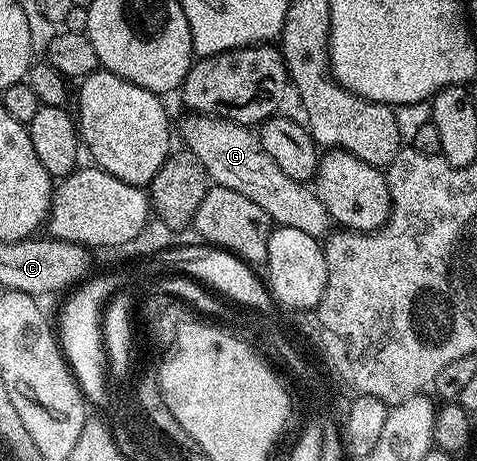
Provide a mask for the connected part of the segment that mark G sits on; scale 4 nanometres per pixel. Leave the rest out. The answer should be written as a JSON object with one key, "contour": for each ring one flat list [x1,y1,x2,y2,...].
{"contour":[[187,115,183,121,183,141,187,144,184,146,201,159,214,184,229,187,229,191,241,191,245,199,253,199,276,226,297,227,297,231,305,231,305,235,313,235,316,239,326,238,332,232,329,211,325,211,325,203,321,203,314,188,297,179,289,179,289,175,269,159,254,128,220,117]]}

